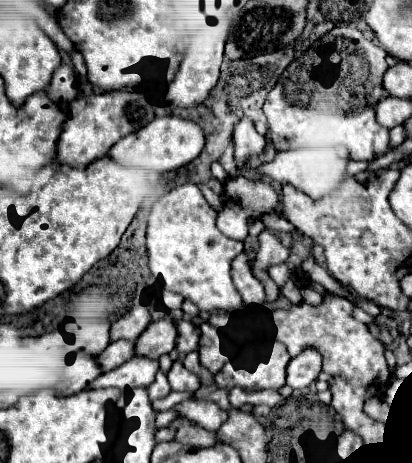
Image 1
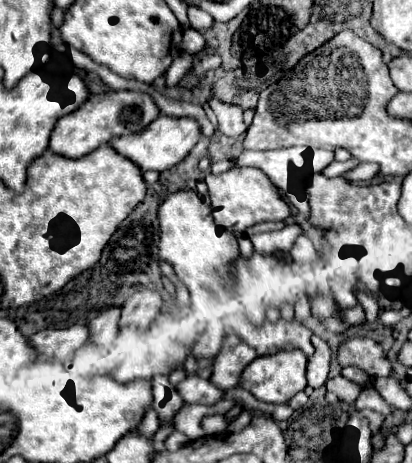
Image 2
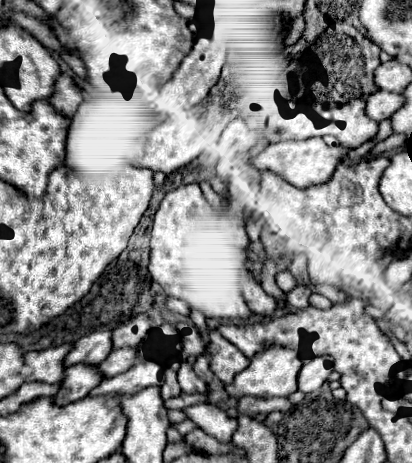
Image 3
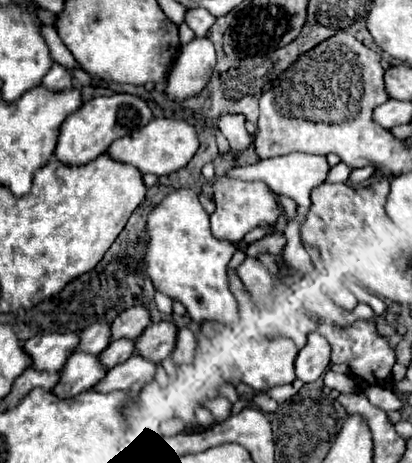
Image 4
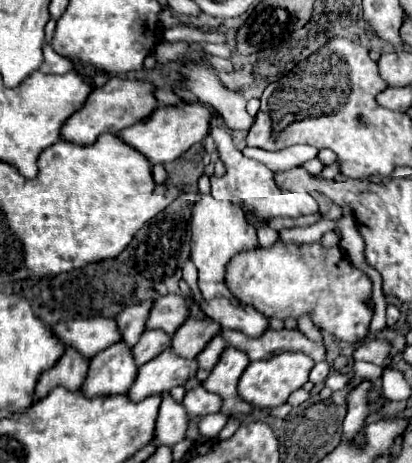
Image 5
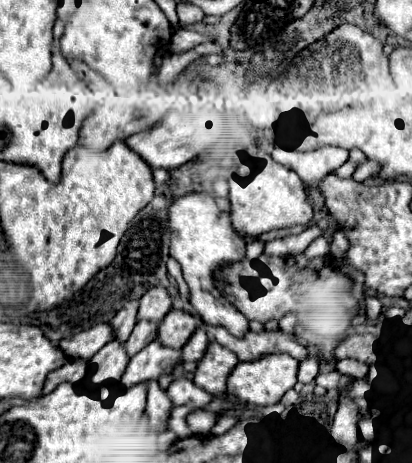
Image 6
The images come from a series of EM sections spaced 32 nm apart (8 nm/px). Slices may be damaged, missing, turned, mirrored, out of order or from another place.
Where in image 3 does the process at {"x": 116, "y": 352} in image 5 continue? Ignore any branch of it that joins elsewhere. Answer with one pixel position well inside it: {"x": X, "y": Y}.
{"x": 80, "y": 380}

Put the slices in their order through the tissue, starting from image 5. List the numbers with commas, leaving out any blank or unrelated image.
5, 6, 2, 4, 1, 3

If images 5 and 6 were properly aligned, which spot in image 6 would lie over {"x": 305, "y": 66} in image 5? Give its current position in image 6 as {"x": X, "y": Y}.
{"x": 311, "y": 56}

